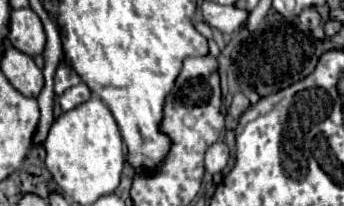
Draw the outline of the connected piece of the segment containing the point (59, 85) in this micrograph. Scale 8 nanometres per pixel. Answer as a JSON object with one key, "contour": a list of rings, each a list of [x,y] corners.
{"contour":[[[60,61],[58,69],[56,69],[56,75],[54,75],[54,91],[60,95],[60,93],[64,93],[68,87],[74,87],[74,85],[78,85],[78,83],[80,83],[78,73],[76,73],[70,65],[66,65],[64,61]]]}

